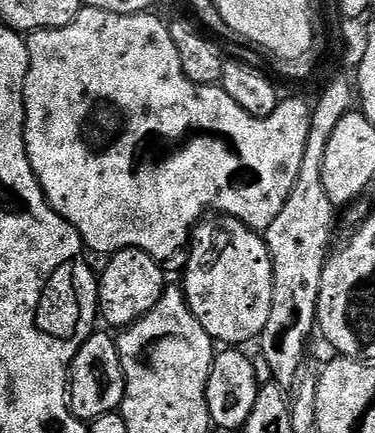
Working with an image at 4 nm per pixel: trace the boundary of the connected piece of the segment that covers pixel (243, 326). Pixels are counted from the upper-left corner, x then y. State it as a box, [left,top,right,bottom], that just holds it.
[181,214,273,346]

